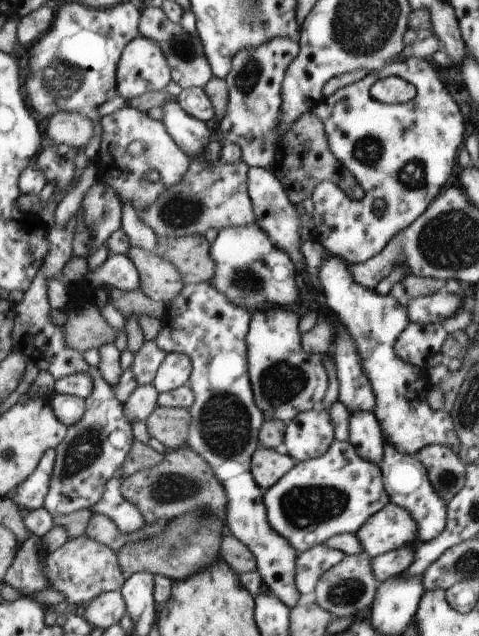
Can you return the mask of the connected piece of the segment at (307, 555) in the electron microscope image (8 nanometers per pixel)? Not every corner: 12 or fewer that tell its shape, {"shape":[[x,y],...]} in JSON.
{"shape":[[317,545],[295,559],[295,589],[307,595],[345,553]]}

